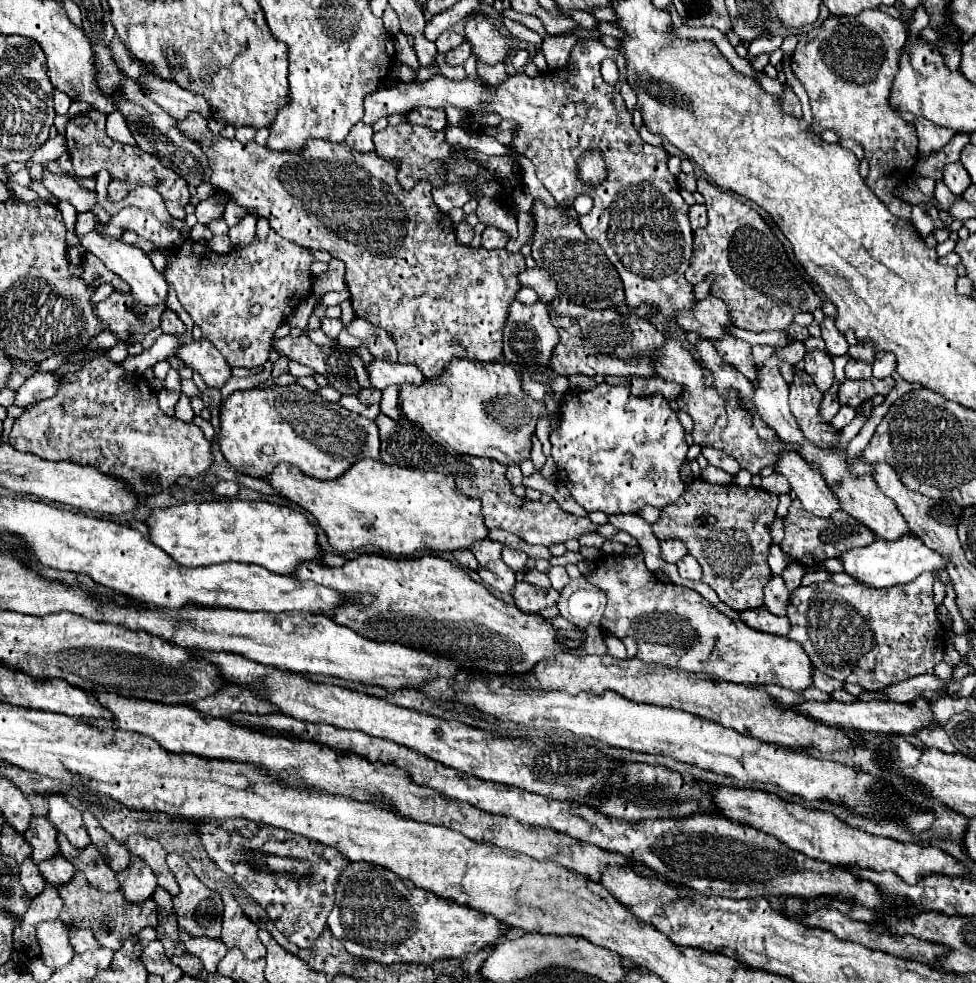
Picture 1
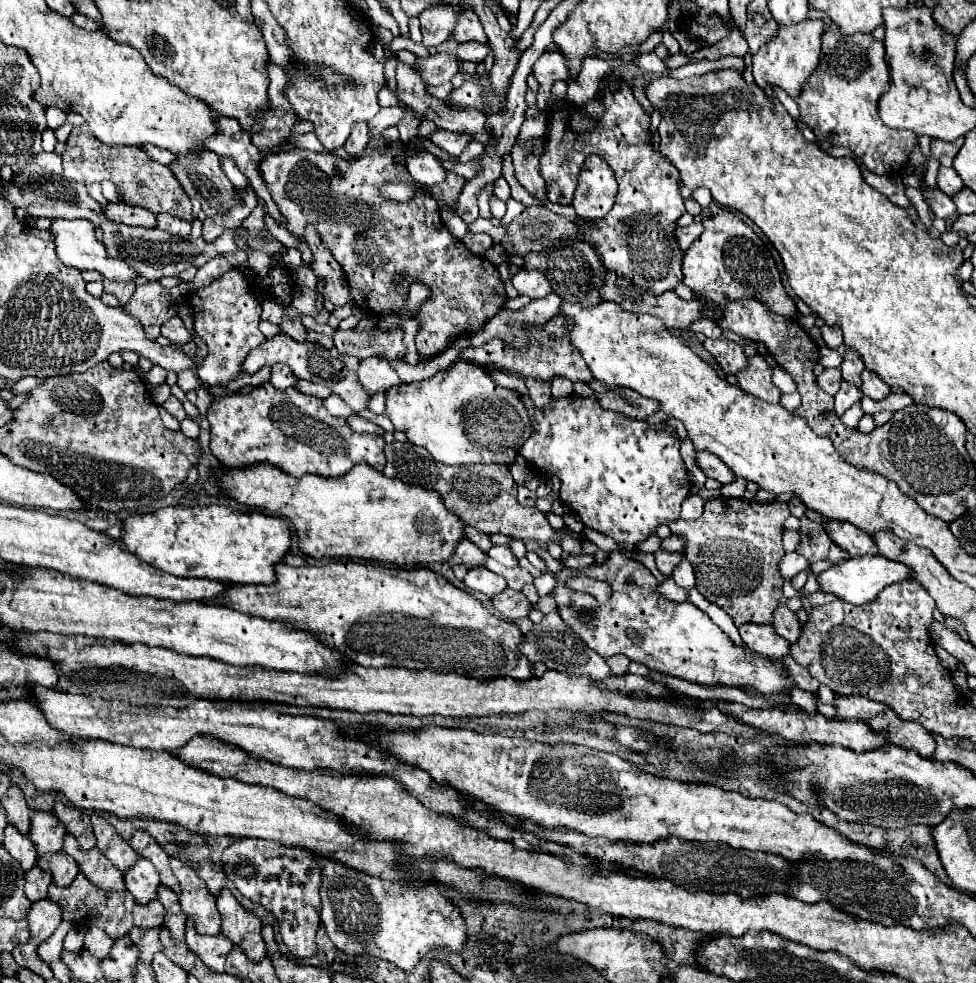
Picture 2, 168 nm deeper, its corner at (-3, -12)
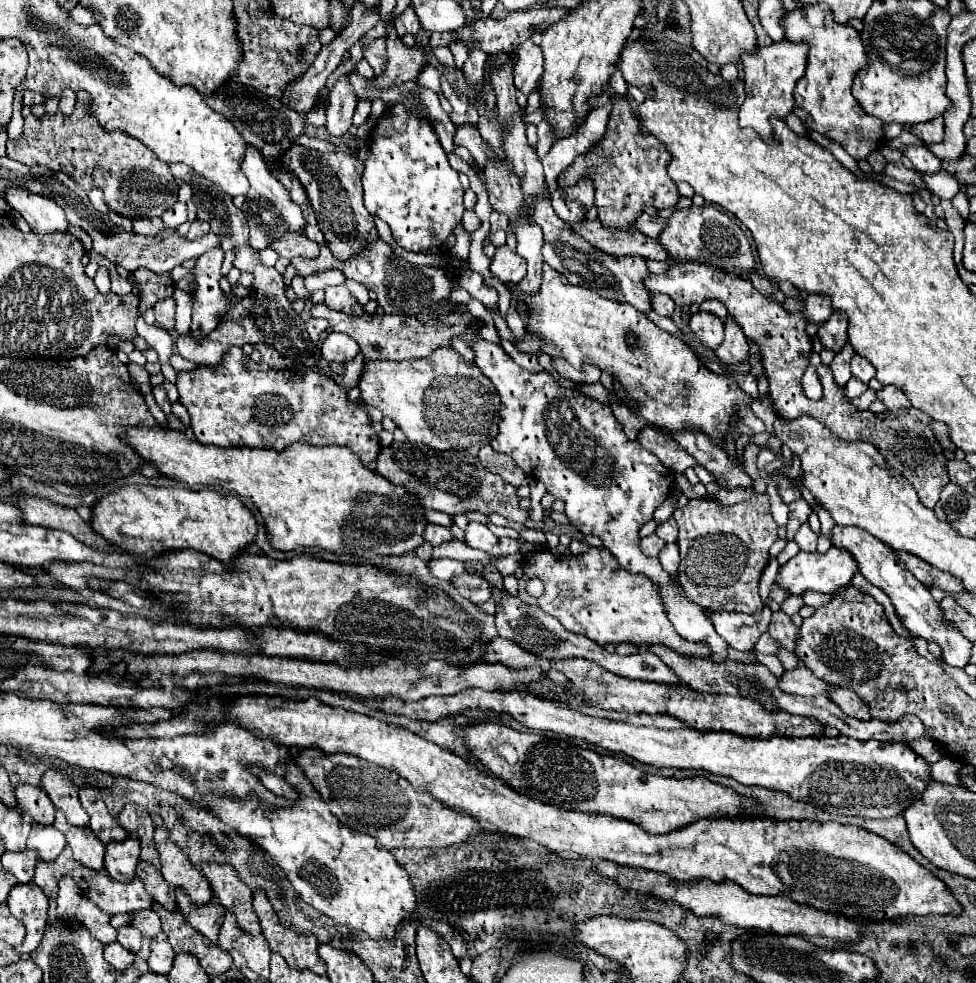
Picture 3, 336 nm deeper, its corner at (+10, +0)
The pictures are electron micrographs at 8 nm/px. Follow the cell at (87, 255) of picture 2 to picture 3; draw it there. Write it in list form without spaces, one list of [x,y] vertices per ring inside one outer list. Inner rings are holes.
[[[8,187],[6,197],[8,205],[18,211],[30,225],[32,233],[36,235],[56,235],[56,233],[68,233],[70,223],[66,221],[64,209],[48,197],[34,195],[32,191],[24,187]]]

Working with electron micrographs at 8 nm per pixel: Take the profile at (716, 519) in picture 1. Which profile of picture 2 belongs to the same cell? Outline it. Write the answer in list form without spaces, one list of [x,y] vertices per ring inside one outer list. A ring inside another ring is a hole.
[[[711,499],[705,503],[705,511],[695,521],[683,521],[677,519],[669,523],[673,533],[679,533],[687,539],[685,557],[691,561],[697,577],[697,591],[711,603],[719,605],[739,627],[743,623],[771,623],[773,611],[777,607],[777,601],[781,599],[781,587],[783,577],[779,573],[779,563],[785,555],[781,545],[783,535],[783,523],[789,517],[787,503],[757,503],[757,501],[745,501],[745,499]]]

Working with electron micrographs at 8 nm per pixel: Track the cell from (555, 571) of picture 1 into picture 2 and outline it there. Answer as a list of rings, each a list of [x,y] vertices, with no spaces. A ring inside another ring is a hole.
[[[490,557],[487,558],[485,566],[490,571],[503,576],[508,586],[516,591],[521,591],[524,585],[534,581],[534,577],[527,570],[519,566],[506,568]]]

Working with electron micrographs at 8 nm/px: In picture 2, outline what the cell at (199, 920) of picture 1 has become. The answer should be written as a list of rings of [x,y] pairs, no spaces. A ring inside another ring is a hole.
[[[171,857],[173,875],[181,883],[181,909],[185,915],[193,917],[197,933],[201,935],[219,935],[221,933],[221,915],[215,907],[215,897],[209,893],[205,881],[185,863]]]

